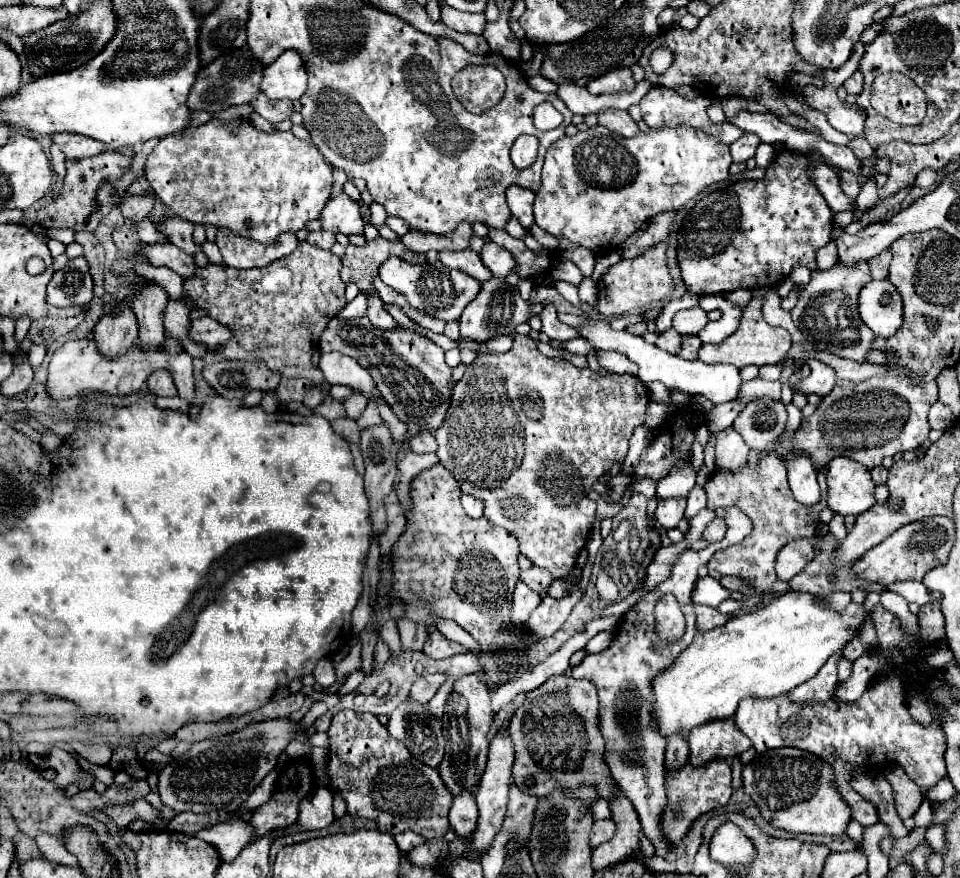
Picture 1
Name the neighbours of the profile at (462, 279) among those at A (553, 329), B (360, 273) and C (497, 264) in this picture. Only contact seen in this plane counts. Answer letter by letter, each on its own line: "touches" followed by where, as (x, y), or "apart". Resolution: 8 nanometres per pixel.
A: apart
B: touches (403, 260)
C: apart

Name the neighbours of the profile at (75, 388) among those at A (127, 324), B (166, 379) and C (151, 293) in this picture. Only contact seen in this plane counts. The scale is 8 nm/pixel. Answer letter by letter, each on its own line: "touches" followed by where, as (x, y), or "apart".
A: touches (103, 355)
B: touches (166, 371)
C: touches (148, 346)

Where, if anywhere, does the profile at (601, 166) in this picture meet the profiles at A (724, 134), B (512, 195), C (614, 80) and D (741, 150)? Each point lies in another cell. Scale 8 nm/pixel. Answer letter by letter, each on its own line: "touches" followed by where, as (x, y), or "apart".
A: touches (695, 128)
B: touches (532, 207)
C: apart
D: touches (730, 154)

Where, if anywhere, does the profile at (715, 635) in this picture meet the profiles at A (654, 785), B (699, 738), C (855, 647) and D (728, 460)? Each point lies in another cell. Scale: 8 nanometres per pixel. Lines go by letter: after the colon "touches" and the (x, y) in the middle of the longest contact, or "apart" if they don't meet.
A: touches (654, 694)
B: touches (705, 723)
C: touches (848, 642)
D: apart

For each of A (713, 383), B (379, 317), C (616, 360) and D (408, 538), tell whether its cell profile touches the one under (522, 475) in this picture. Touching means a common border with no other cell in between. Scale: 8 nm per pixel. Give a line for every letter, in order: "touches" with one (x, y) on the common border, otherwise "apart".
A: touches (641, 381)
B: apart
C: touches (620, 373)
D: touches (505, 530)

